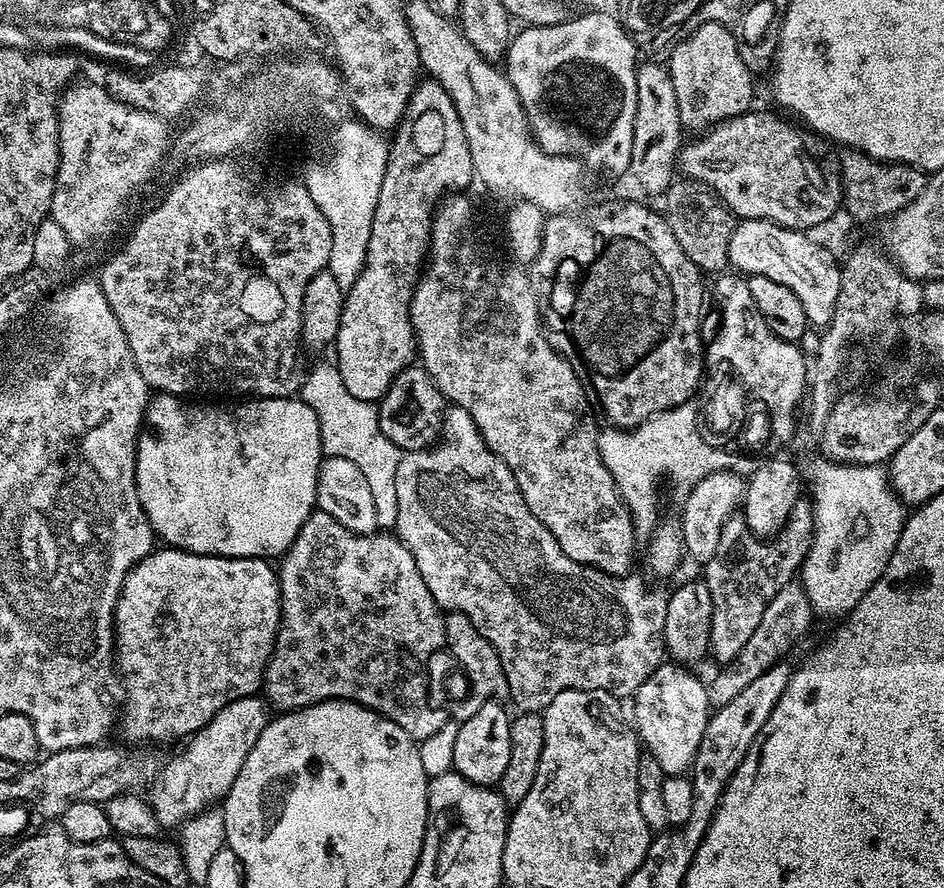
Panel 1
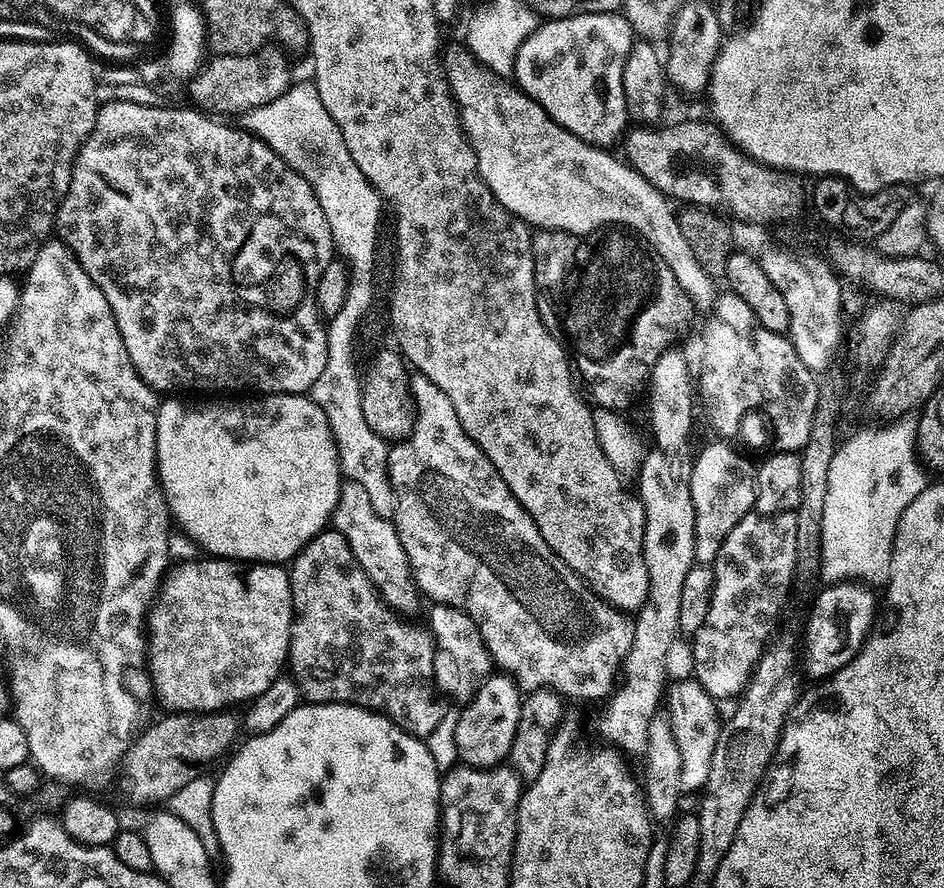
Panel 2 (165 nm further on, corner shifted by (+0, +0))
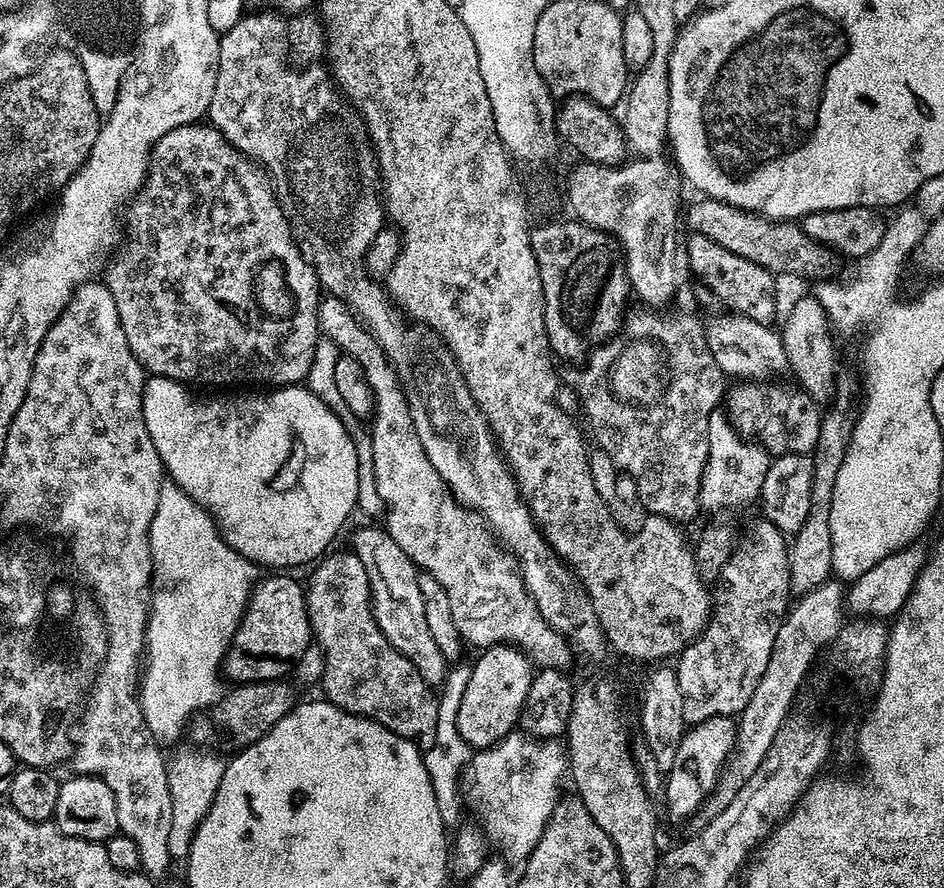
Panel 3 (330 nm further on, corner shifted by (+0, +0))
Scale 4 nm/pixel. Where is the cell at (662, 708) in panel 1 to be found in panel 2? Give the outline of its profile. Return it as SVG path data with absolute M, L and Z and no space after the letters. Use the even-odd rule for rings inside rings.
M695 678L669 683L666 688L666 711L674 738L678 742L678 754L682 754L681 793L699 793L710 774L710 758L714 758L714 746L718 742L722 716L716 713L717 701ZM668 704L668 705L667 705Z

